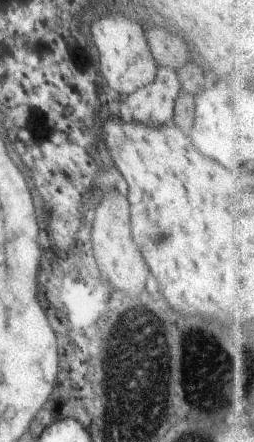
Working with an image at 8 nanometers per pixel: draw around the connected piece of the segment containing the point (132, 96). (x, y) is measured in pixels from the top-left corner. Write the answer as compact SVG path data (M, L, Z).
M159 65L153 83L127 94L126 103L135 123L161 125L169 121L181 90L175 71Z

